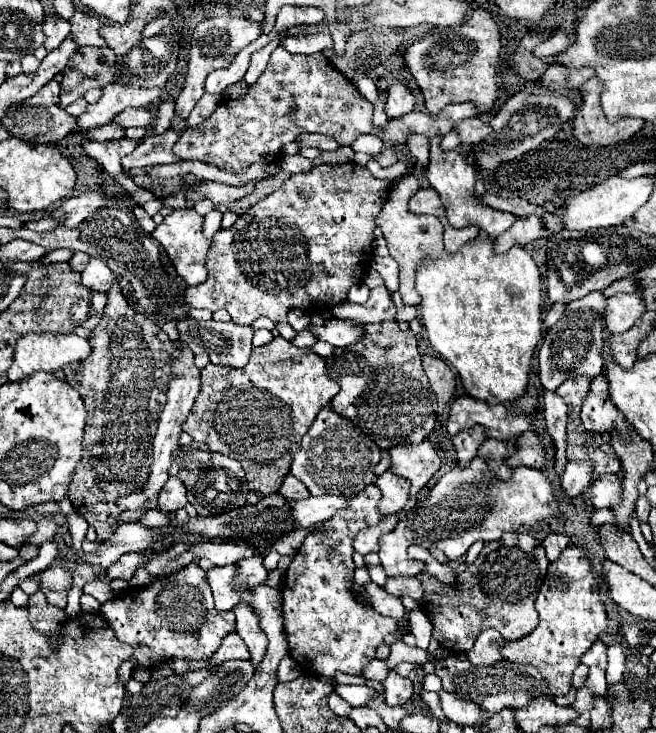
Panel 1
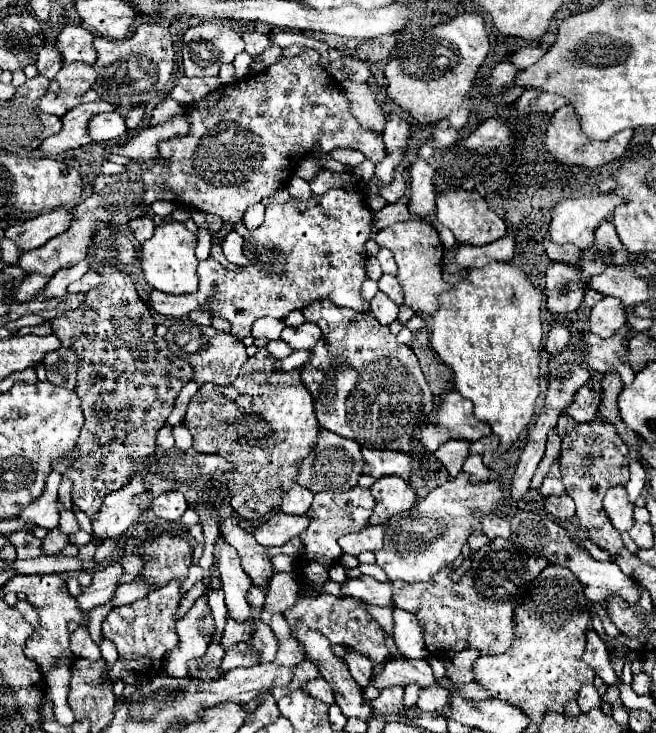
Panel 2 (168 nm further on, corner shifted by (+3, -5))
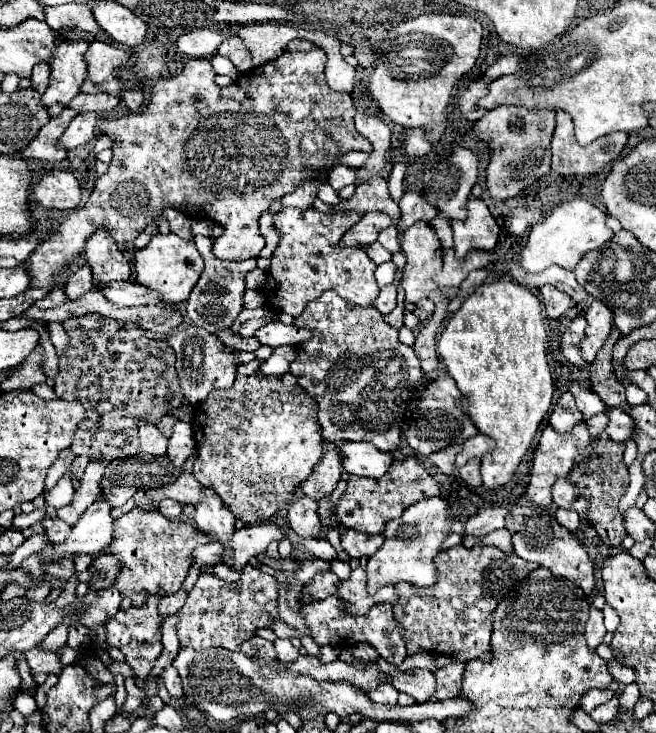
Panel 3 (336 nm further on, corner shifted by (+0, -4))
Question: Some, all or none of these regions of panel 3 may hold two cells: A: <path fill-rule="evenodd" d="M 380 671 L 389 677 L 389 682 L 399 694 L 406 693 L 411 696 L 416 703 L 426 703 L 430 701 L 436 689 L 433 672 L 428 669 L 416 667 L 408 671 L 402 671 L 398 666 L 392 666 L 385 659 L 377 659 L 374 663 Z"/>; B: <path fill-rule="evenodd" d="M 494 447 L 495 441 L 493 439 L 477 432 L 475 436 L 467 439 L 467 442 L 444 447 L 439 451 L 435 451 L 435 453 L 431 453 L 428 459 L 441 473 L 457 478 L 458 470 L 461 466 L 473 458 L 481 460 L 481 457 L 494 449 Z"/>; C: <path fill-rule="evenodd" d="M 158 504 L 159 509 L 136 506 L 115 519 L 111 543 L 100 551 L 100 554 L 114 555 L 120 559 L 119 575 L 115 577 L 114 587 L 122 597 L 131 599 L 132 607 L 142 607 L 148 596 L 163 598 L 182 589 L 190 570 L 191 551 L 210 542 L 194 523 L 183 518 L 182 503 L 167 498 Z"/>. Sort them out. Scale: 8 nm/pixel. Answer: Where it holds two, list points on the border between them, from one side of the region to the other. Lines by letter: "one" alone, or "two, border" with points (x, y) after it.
A: one
B: two, border (462, 444), (460, 451), (454, 458), (454, 475)
C: two, border (157, 509), (168, 518), (183, 518)

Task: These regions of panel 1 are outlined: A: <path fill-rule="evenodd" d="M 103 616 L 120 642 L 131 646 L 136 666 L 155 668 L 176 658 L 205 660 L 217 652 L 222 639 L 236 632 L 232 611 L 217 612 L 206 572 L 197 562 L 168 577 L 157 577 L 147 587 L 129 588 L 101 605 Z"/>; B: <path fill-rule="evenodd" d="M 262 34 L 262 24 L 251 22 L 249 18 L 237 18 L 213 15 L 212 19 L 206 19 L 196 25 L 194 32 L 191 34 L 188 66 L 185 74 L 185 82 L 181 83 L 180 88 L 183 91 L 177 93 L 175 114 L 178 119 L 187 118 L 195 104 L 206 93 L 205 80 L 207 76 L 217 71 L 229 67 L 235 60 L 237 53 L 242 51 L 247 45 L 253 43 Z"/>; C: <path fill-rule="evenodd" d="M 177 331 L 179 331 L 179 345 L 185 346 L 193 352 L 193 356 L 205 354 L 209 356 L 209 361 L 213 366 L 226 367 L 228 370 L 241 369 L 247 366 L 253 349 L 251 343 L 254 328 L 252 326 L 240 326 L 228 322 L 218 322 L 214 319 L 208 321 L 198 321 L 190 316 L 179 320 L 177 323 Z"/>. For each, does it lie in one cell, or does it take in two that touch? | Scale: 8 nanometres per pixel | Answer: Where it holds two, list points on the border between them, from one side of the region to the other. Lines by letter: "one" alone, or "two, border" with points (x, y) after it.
A: one
B: one
C: one

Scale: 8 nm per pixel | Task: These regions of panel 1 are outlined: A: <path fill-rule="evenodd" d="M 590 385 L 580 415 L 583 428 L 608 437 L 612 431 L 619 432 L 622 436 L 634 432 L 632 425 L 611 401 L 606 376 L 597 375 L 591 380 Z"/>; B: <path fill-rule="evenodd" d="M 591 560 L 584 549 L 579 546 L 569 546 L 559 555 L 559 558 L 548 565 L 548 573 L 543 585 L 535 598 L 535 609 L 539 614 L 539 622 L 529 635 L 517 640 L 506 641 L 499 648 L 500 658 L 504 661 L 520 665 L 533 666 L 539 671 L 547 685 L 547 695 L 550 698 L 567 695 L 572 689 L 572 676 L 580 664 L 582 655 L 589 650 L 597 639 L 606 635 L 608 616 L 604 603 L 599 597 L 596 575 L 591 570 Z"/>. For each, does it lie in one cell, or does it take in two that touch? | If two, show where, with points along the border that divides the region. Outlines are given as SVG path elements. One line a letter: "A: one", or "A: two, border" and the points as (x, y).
A: one
B: one

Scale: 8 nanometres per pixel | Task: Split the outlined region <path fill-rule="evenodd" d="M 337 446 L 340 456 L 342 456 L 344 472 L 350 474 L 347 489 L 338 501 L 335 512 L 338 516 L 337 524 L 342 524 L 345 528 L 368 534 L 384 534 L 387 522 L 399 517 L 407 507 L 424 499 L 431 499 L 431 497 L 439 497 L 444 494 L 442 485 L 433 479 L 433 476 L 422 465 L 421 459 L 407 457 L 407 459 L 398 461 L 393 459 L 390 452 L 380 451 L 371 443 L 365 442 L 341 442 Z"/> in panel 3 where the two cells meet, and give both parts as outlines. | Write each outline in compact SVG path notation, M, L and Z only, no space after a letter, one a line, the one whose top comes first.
M341 442L337 445L344 472L358 477L379 479L394 461L390 452L380 451L371 443Z
M394 459L389 470L379 479L349 475L347 489L336 505L337 524L363 533L384 534L387 522L399 517L407 507L443 494L442 485L433 479L421 459Z

